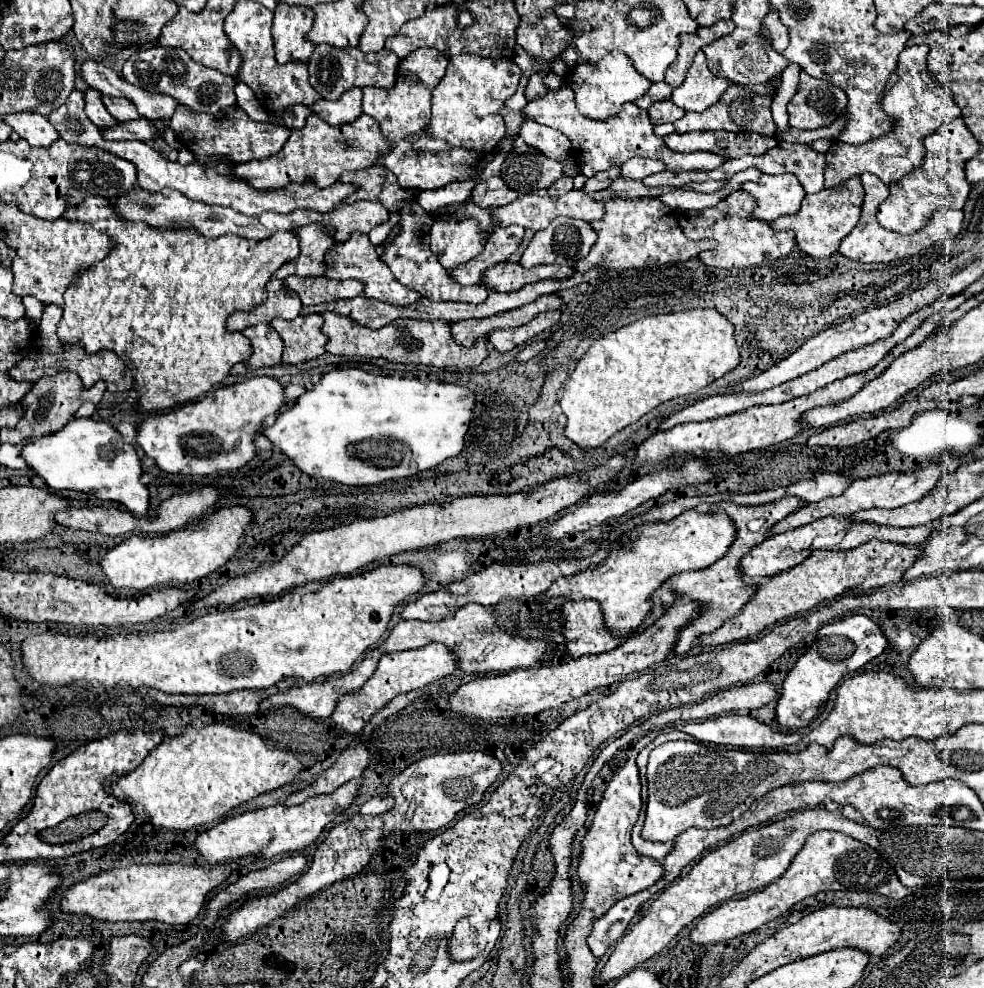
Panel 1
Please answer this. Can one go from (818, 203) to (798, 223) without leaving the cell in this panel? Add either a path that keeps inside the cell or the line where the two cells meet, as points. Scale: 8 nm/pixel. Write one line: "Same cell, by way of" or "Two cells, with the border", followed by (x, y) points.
Same cell, by way of (803, 218)

